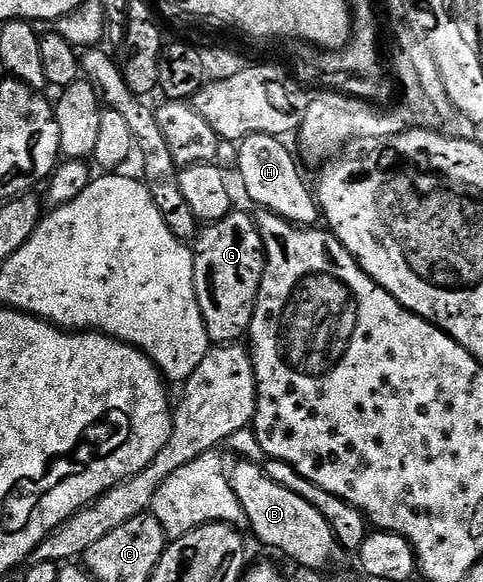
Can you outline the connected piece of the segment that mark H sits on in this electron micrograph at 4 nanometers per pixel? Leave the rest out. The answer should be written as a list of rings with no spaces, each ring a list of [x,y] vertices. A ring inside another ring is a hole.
[[[271,135],[244,137],[237,145],[235,173],[241,176],[241,185],[245,188],[246,195],[255,204],[261,205],[257,207],[291,222],[292,225],[316,226],[319,221],[319,206],[314,190],[305,186],[305,181],[301,178],[302,166],[294,150],[289,150],[285,144],[282,138]]]

